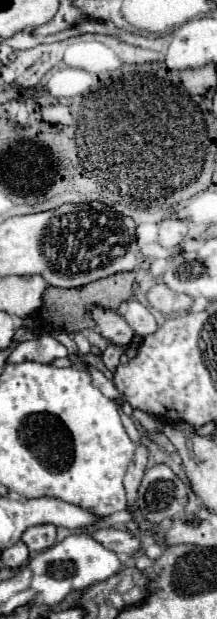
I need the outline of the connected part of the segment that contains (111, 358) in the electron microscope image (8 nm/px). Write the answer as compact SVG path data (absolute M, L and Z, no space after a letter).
M108 344L106 346L106 350L102 352L102 360L104 360L104 364L114 372L114 366L118 366L120 364L120 356L124 354L124 350L126 350L126 346L116 346L116 344Z

